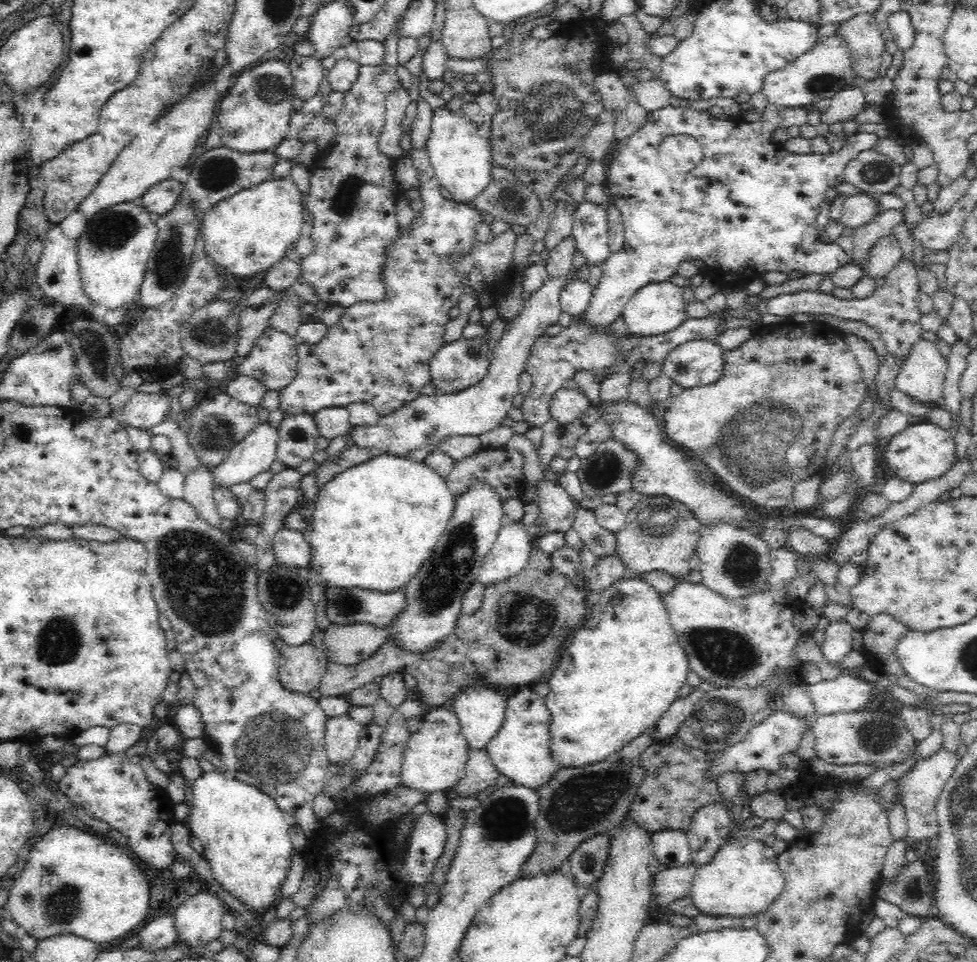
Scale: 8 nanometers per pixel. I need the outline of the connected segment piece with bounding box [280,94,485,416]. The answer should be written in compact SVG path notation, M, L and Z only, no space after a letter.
M422 96L416 98L417 116L413 122L409 157L417 169L419 197L422 202L420 216L415 218L412 230L403 234L403 240L394 252L392 264L386 272L386 298L382 302L366 302L350 305L337 324L327 327L326 336L314 345L298 345L298 372L294 380L280 389L280 407L288 414L306 411L316 413L323 408L345 407L356 402L371 404L380 416L386 416L406 402L420 396L420 389L431 382L429 360L445 342L442 340L444 326L449 321L448 314L459 301L457 279L449 272L446 264L439 262L437 256L446 252L469 252L474 240L474 227L484 218L473 206L450 202L442 198L439 191L441 183L434 171L428 154L428 140L433 132L436 110Z

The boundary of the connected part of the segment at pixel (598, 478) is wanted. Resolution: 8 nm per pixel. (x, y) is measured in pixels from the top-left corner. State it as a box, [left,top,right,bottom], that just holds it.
[576,437,642,496]

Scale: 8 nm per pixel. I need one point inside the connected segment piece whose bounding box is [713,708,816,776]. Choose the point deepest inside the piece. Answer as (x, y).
(780, 734)

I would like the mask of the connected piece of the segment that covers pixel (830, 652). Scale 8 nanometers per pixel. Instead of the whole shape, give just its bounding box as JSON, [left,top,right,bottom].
[820,620,855,666]

